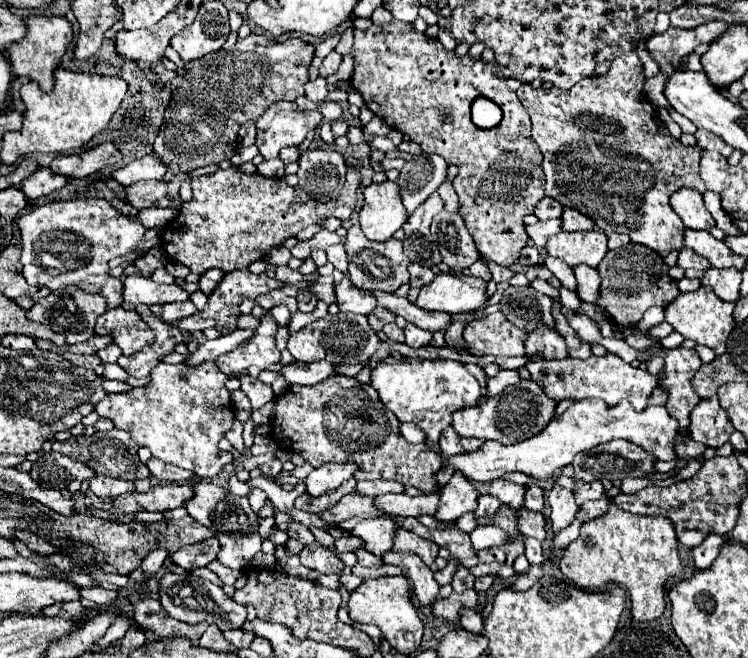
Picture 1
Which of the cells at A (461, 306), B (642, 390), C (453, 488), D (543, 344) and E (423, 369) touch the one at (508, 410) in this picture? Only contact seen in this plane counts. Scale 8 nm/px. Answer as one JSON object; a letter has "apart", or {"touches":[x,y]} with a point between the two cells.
{"A":"apart","B":{"touches":[543,390]},"C":"apart","D":"apart","E":{"touches":[462,408]}}

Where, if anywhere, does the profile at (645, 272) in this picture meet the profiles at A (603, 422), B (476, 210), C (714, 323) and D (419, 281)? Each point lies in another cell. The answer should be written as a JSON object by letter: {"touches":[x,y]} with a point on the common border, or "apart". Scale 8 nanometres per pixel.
{"A":"apart","B":"apart","C":{"touches":[673,300]},"D":"apart"}

